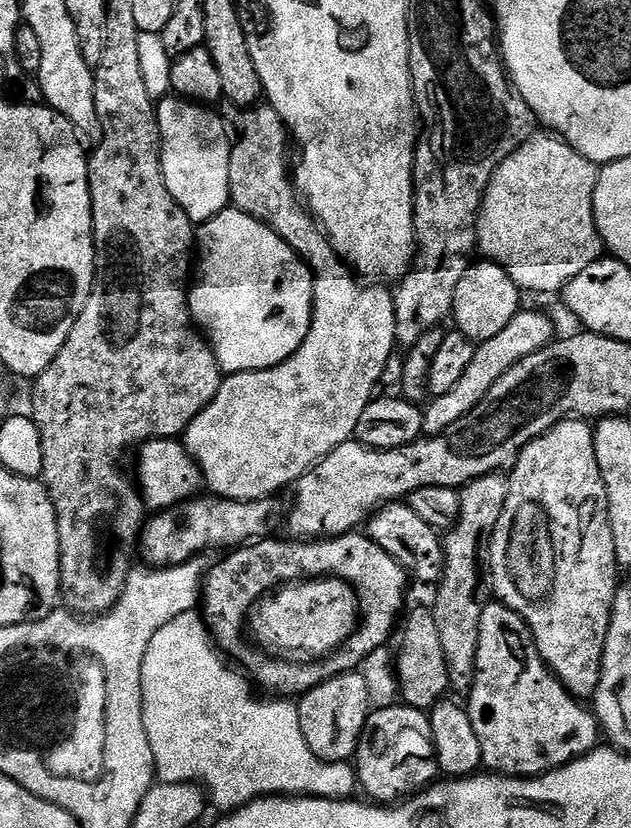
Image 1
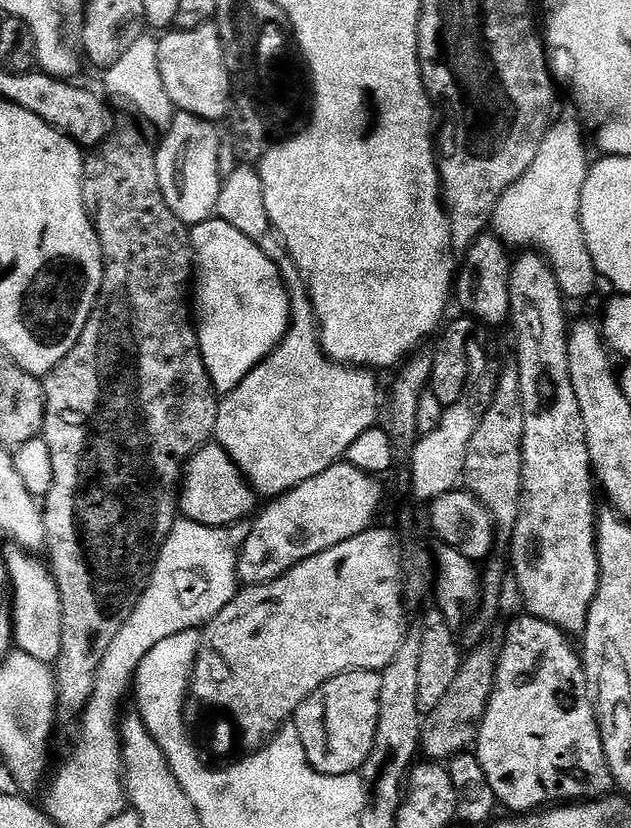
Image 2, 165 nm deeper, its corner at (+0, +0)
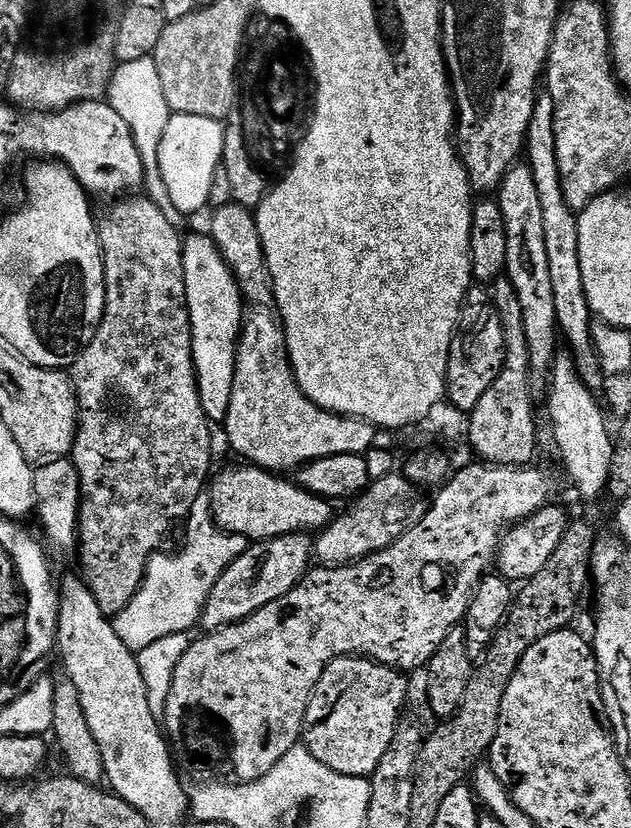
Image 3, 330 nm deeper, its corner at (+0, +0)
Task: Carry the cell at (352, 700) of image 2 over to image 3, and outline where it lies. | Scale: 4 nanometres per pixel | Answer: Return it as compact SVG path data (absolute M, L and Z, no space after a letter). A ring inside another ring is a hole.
M343 656L330 662L318 678L306 710L303 747L338 774L371 777L402 723L400 711L408 700L408 680L405 673L362 656Z

